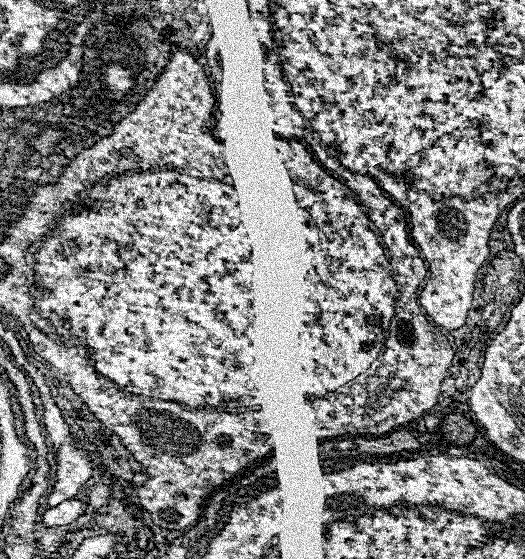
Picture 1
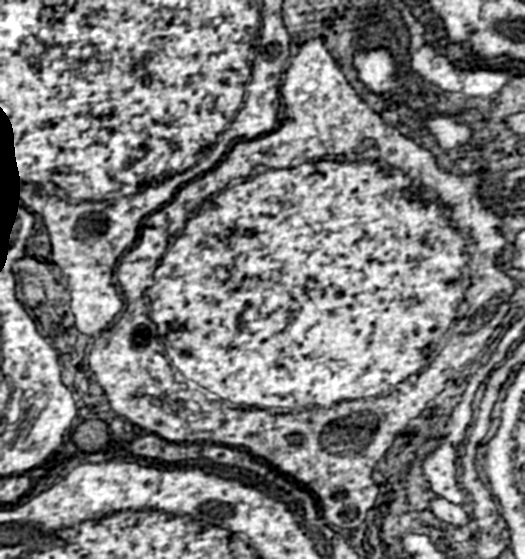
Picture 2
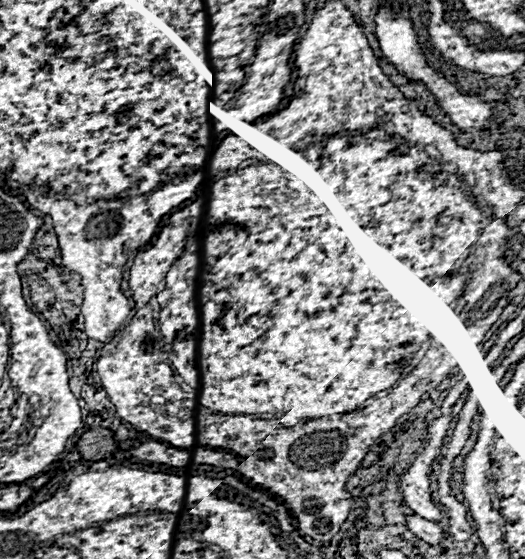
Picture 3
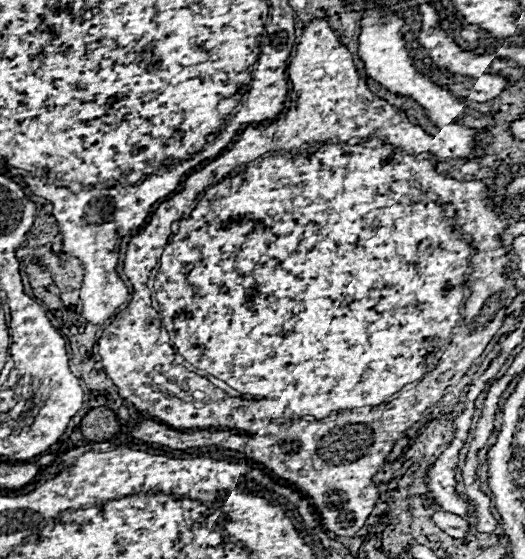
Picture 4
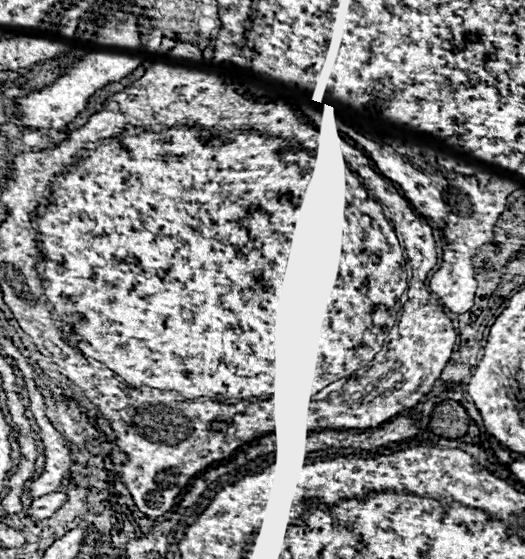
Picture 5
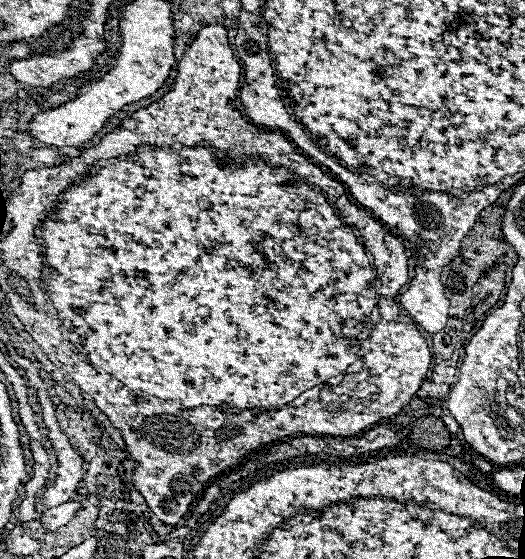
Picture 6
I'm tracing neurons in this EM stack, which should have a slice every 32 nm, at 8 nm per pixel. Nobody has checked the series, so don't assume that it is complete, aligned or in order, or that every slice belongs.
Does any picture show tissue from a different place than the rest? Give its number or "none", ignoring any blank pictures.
none

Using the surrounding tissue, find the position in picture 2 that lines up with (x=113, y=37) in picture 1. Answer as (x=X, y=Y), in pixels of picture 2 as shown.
(x=378, y=28)

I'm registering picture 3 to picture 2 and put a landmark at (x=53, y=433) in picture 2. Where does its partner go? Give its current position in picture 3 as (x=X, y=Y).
(x=56, y=442)

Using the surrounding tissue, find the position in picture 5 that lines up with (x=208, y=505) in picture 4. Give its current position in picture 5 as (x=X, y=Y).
(x=332, y=508)

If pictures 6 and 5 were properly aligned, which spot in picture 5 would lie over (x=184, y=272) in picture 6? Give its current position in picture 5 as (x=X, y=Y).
(x=174, y=256)

